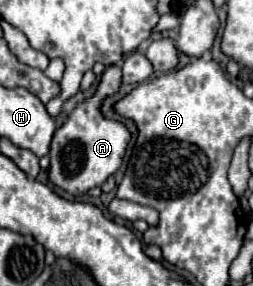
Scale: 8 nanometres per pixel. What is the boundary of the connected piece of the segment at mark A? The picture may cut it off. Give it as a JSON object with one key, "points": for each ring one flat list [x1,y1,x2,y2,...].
{"points":[[109,66,101,82,95,86,95,92,91,98,79,102,75,110,67,116,65,124,55,132,51,142,51,168,49,168,49,180,63,188,69,194,83,194,89,188,101,186,111,174,115,174,123,162,127,144,131,140,131,132,125,124,117,120,109,120,101,112,101,104,107,96,119,94,121,90,121,68]]}

